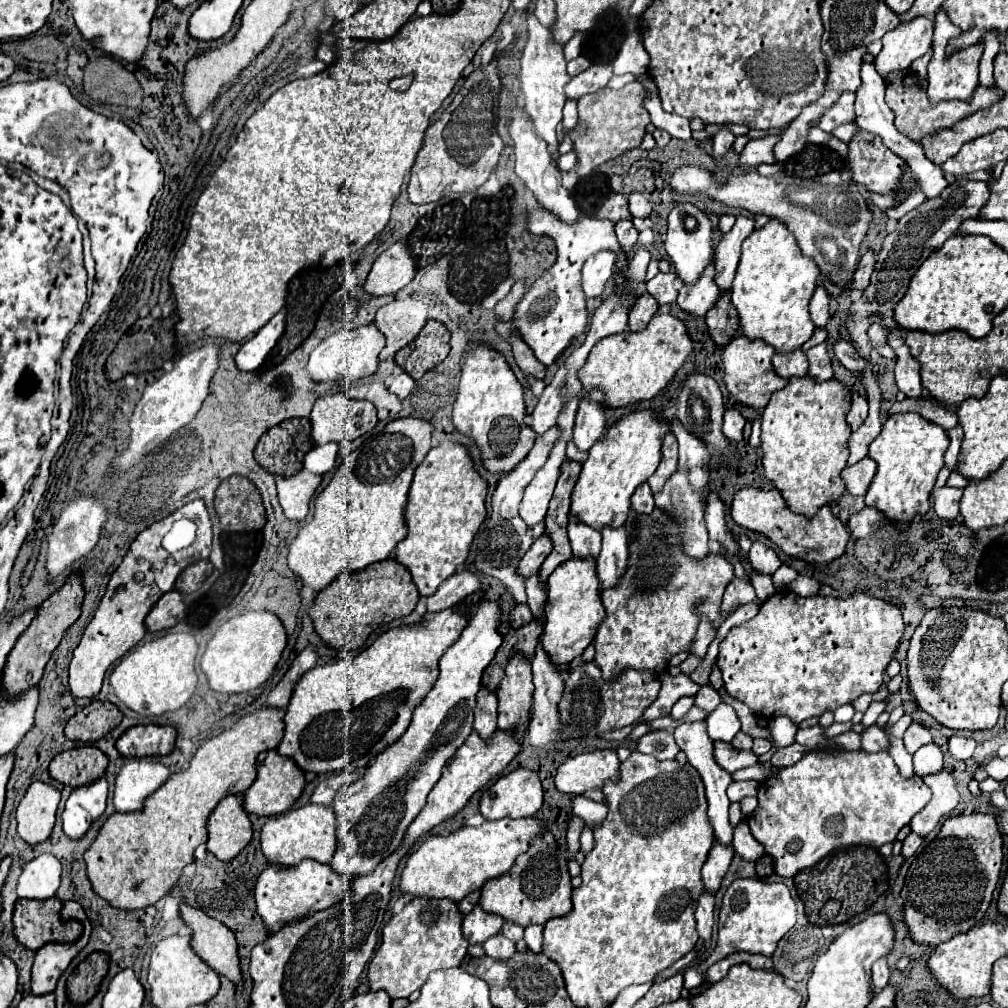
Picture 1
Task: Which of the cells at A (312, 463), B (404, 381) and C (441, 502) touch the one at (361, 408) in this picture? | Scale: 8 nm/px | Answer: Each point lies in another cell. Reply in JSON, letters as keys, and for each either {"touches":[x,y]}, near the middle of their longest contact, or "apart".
{"A":{"touches":[328,443]},"B":"apart","C":"apart"}

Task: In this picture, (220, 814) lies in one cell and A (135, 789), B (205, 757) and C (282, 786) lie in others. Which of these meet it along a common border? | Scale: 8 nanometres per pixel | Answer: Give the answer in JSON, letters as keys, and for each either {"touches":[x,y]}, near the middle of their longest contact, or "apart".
{"A":"apart","B":{"touches":[214,809]},"C":{"touches":[244,807]}}

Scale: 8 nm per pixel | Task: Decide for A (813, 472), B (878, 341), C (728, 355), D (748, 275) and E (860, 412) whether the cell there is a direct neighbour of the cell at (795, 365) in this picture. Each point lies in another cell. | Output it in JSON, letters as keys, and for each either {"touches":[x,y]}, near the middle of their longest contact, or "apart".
{"A":{"touches":[798,376]},"B":"apart","C":{"touches":[775,370]},"D":{"touches":[788,351]},"E":"apart"}

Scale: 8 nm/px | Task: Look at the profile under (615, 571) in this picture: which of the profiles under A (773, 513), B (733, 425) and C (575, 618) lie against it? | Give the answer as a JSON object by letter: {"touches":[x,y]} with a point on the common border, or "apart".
{"A":"apart","B":"apart","C":{"touches":[597,574]}}

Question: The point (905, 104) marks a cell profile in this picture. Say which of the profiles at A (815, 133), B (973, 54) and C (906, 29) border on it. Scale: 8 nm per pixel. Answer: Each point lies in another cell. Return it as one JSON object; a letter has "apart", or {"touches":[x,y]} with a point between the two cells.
{"A":"apart","B":{"touches":[949,99]},"C":{"touches":[893,72]}}

